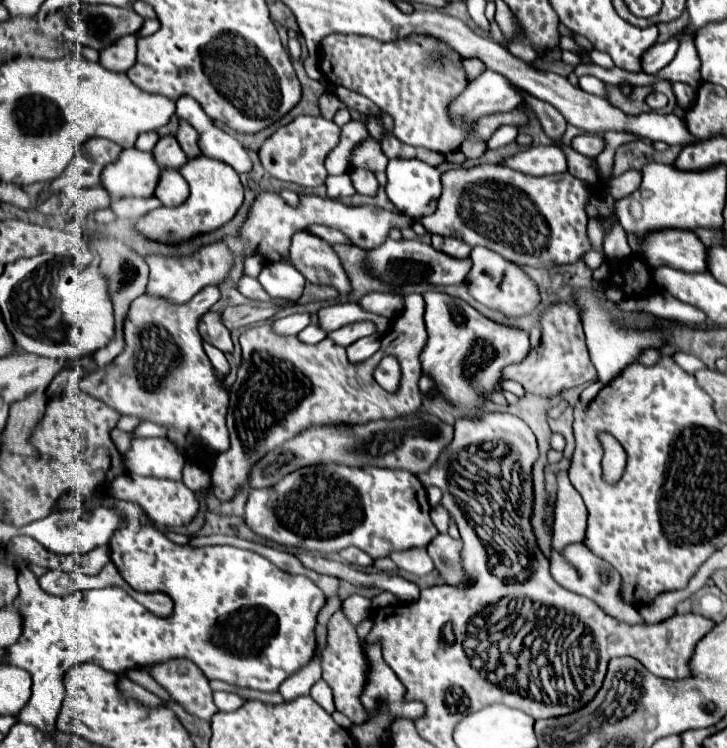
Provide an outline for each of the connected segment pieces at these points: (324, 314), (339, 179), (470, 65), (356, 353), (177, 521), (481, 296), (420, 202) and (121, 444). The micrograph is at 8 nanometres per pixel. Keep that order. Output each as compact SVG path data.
M356 302L324 306L324 308L318 310L318 324L326 332L332 332L332 330L336 330L340 326L346 326L346 324L352 324L352 322L372 322L378 328L380 336L384 336L384 332L390 328L390 320L388 318L376 316L372 312L366 312Z
M348 174L328 176L326 188L328 188L328 196L330 198L346 198L346 196L354 196L356 194L356 188L352 186L352 180L350 180Z
M468 58L468 60L464 60L464 70L466 70L466 74L468 74L468 80L474 80L476 76L480 76L480 74L486 70L486 66L484 66L480 60Z
M372 334L368 338L360 338L356 340L354 344L350 344L346 350L348 350L348 358L350 362L364 362L366 358L370 358L376 350L380 348L380 336L378 334Z
M130 472L118 476L110 484L110 494L118 500L134 500L136 504L142 506L148 516L164 528L174 528L174 526L184 526L194 520L198 514L198 498L196 494L184 486L184 482L170 482L170 480L158 480L158 478L144 478L144 476L132 476Z
M476 246L470 254L470 258L474 264L466 278L466 286L480 304L500 310L506 316L526 316L536 308L536 304L540 302L540 292L538 292L536 284L516 264L508 262L506 258L498 256L496 252L492 252L484 246Z
M390 160L388 162L388 186L386 186L386 194L392 200L392 204L398 208L398 212L408 214L410 210L420 210L426 208L430 204L434 204L440 198L440 170L434 166L428 166L422 160Z
M114 428L110 436L112 436L112 440L114 440L114 444L116 444L116 448L118 448L120 454L128 452L130 442L134 440L134 434L132 434L132 432L122 432L122 430L118 430L118 428Z

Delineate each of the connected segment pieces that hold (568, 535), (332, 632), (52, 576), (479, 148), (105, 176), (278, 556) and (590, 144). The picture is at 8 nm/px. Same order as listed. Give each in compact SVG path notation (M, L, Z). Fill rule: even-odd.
M566 472L558 476L558 502L556 502L556 520L554 520L554 552L562 552L568 544L582 542L586 532L586 506L582 496L576 494L576 488L570 484Z
M338 610L328 620L328 644L326 644L324 660L322 660L324 680L328 682L328 686L336 694L336 710L346 714L354 724L364 724L364 720L368 720L368 712L360 704L360 696L362 696L362 690L364 690L368 668L363 668L365 661L356 661L354 656L366 656L366 654L364 654L364 648L362 648L362 642L358 638L358 634L356 634L356 628L348 622L344 612ZM330 656L334 656L334 658L330 660Z
M58 570L58 572L46 572L44 576L40 576L40 586L42 586L42 590L44 592L48 592L48 594L52 594L52 596L62 596L62 588L58 588L58 578L62 576L62 572Z
M464 142L460 150L466 158L480 158L486 152L486 142Z
M138 148L122 150L120 158L108 164L102 172L102 186L112 198L124 196L152 196L156 180L160 180L160 168L152 152Z
M254 544L252 550L262 554L264 558L268 558L270 562L274 562L278 568L282 568L282 570L286 570L290 574L300 574L300 562L292 554L288 554L284 550L278 550L278 548L266 548L262 544Z
M582 134L572 140L572 148L588 158L596 158L606 146L606 140L602 136L592 136L592 134Z

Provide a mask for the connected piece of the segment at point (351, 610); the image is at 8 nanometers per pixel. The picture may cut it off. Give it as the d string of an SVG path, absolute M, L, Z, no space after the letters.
M354 594L354 596L346 598L346 600L342 602L342 606L344 606L344 612L346 612L346 616L350 618L350 622L356 626L356 624L360 624L360 622L370 614L372 600Z

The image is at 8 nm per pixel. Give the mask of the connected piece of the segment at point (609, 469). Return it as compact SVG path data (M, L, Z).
M610 434L600 436L602 446L604 446L604 458L602 458L602 470L604 470L604 480L608 482L618 482L624 466L626 466L626 452L618 444L618 440Z

